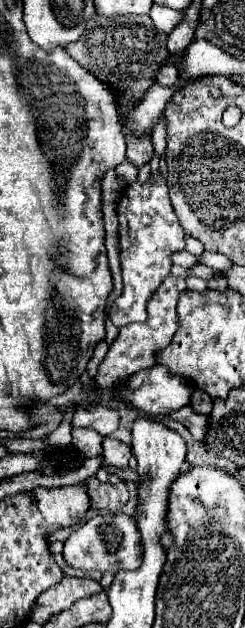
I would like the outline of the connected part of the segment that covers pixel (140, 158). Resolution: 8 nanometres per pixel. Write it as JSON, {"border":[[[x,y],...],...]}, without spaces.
{"border":[[[125,132],[125,140],[127,140],[127,160],[135,166],[135,168],[143,168],[145,164],[149,164],[149,160],[153,158],[153,146],[151,146],[151,138],[147,136],[147,140],[131,140],[131,136],[127,136]]]}

